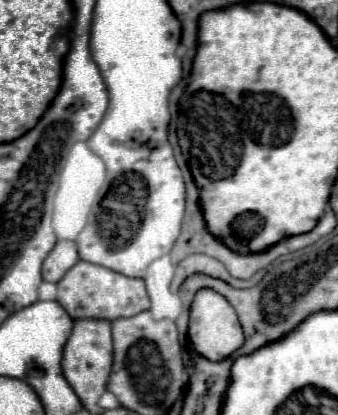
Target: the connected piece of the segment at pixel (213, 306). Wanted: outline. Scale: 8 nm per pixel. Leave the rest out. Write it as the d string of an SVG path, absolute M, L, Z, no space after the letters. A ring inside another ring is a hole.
M199 289L193 305L191 305L191 319L189 319L189 341L193 343L195 351L211 361L223 361L239 347L243 347L243 329L239 327L239 319L235 309L215 291Z

